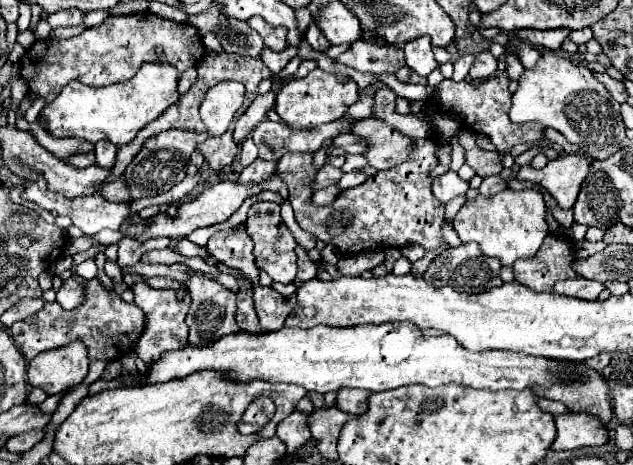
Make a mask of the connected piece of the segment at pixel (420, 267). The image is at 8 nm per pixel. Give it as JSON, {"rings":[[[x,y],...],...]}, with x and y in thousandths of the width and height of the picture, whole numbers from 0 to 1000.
{"rings":[[[701,525],[686,540],[676,540],[667,557],[660,557],[660,561],[654,566],[654,574],[651,574],[651,591],[670,591],[670,587],[673,587],[673,578],[676,578],[676,566],[679,566],[692,544],[698,544],[706,533],[709,533],[709,529]]]}

